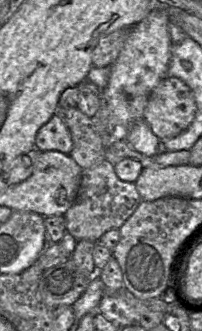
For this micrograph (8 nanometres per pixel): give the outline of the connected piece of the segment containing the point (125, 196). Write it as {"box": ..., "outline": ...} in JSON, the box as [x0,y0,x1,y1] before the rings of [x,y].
{"box":[63,160,141,242],"outline":[[[103,160],[89,169],[82,170],[77,197],[63,215],[66,229],[77,241],[85,239],[97,242],[105,232],[119,229],[141,201],[135,183],[121,180],[115,173],[114,164]]]}

